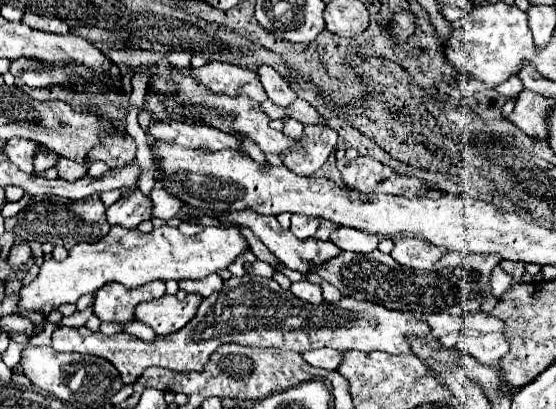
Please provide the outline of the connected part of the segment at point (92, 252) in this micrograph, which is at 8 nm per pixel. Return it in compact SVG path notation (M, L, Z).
M117 224L111 226L109 234L99 242L75 244L69 250L69 258L65 262L55 262L53 258L47 260L41 266L37 278L21 288L19 312L37 310L49 314L65 302L75 304L79 296L99 290L105 282L141 286L151 280L203 279L213 272L225 270L245 250L249 250L249 244L239 226L205 226L205 230L195 236L183 236L177 226L169 224L153 228L149 234Z

